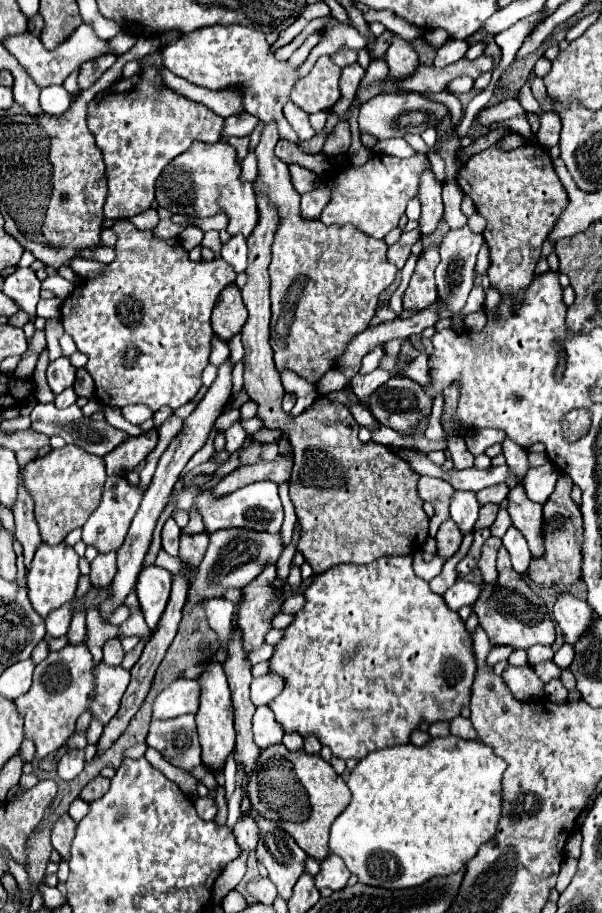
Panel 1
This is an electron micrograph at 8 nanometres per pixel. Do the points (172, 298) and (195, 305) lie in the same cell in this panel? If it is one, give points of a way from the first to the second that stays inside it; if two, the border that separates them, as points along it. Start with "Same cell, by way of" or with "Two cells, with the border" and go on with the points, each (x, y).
Same cell, by way of (189, 285)

